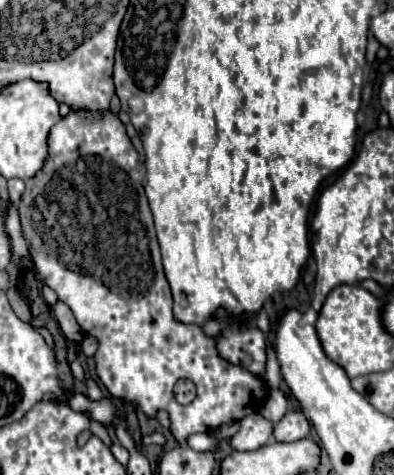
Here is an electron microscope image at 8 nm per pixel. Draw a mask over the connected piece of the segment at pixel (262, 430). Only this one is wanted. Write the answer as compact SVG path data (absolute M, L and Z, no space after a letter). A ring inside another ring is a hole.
M250 414L240 422L240 430L232 436L234 450L258 450L272 438L274 424L260 414Z

